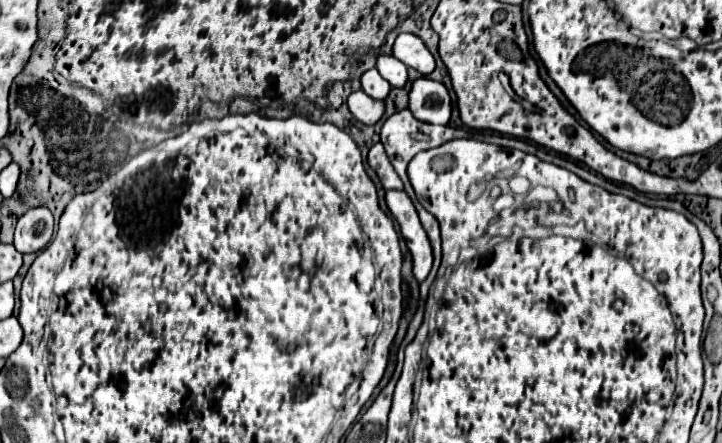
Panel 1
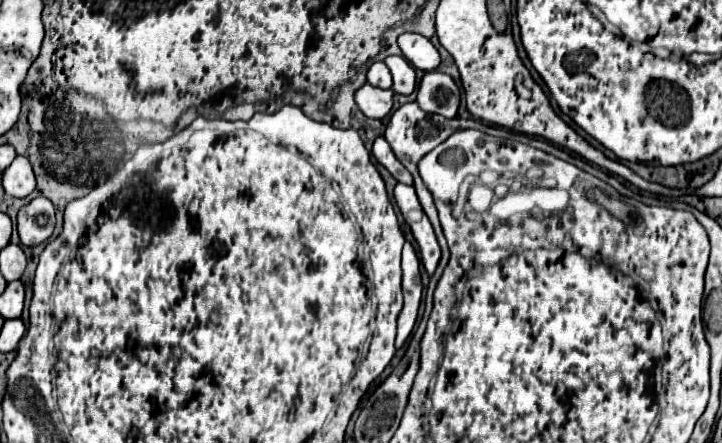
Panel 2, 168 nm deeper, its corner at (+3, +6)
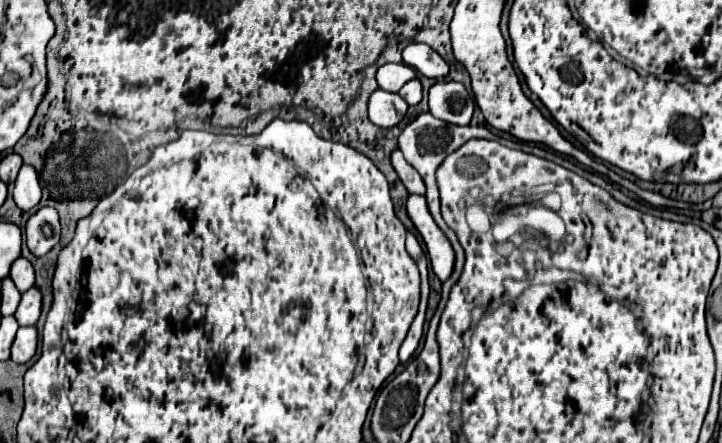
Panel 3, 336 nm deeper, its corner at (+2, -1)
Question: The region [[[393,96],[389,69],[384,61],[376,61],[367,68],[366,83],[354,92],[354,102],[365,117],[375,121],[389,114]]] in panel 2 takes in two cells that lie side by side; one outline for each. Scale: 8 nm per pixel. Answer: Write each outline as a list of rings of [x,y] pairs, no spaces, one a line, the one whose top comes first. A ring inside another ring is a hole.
[[[376,61],[368,66],[366,82],[379,89],[392,90],[392,76],[384,61]]]
[[[369,82],[354,92],[354,102],[363,115],[371,120],[381,120],[391,111],[394,101],[392,90],[373,87]]]

